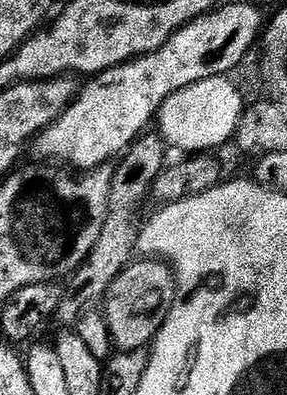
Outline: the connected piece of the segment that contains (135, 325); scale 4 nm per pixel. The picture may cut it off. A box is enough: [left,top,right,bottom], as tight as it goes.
[101,260,175,352]

